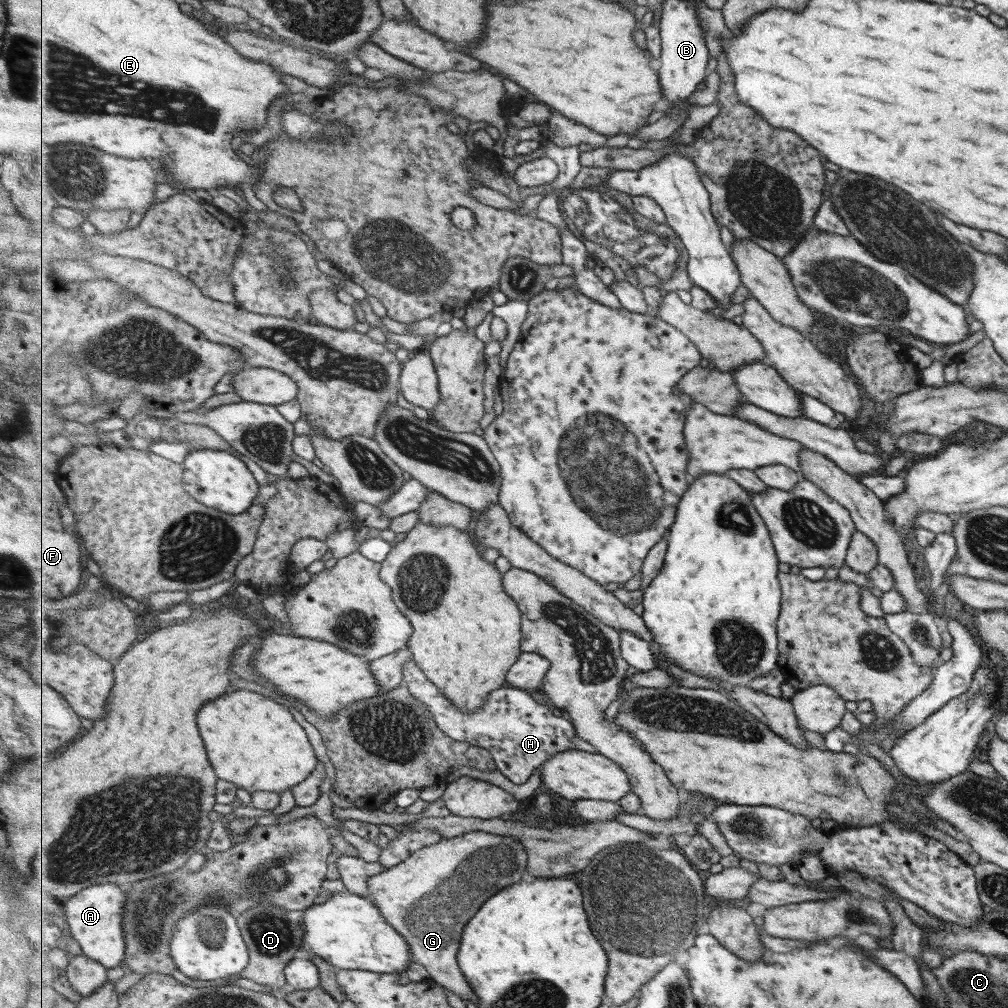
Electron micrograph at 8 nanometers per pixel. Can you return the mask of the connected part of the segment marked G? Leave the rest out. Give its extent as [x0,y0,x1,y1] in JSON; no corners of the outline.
[368,831,528,1006]

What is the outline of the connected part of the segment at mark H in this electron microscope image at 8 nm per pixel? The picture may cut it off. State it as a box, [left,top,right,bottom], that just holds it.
[403,660,578,784]

